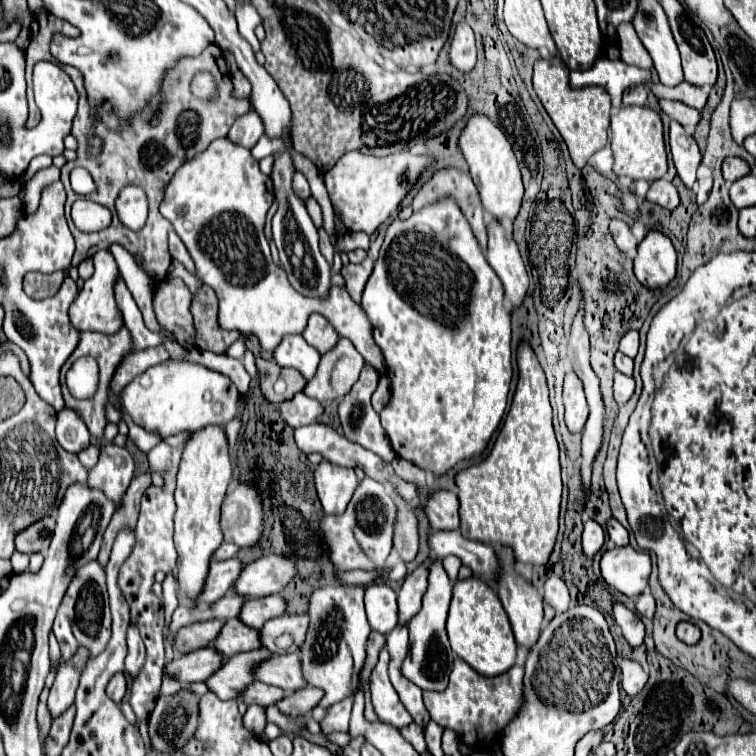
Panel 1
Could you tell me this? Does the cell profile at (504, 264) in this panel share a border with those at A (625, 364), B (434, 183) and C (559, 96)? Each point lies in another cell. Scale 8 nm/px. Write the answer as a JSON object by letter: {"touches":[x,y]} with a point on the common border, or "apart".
{"A":"apart","B":{"touches":[486,235]},"C":"apart"}

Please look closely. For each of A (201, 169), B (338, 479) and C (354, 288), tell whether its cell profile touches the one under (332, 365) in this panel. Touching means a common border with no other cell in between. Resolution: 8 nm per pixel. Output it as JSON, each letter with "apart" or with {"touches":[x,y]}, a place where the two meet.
{"A":{"touches":[354,347]},"B":"apart","C":"apart"}

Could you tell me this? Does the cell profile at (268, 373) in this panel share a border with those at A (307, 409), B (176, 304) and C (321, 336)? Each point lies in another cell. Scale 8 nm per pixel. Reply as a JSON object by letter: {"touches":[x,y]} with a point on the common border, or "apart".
{"A":{"touches":[291,397]},"B":"apart","C":"apart"}

